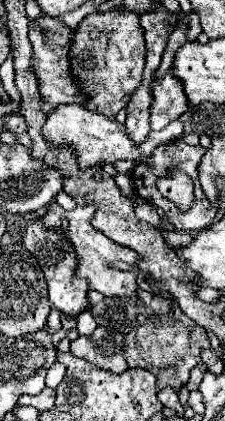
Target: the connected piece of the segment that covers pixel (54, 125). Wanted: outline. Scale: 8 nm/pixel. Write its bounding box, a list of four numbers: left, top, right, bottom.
[41,104,141,170]

